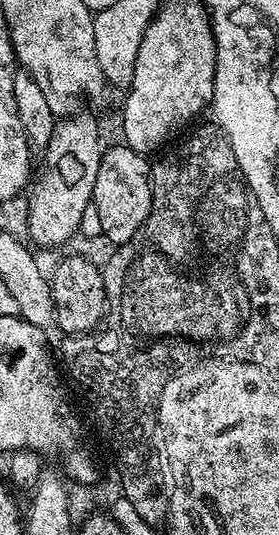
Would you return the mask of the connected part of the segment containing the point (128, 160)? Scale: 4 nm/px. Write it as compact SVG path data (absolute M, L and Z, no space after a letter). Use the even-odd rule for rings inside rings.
M118 142L114 148L106 147L101 154L99 175L95 177L91 212L92 215L97 215L97 224L101 227L102 234L110 240L110 245L126 244L137 235L139 226L145 224L152 201L150 161L142 153L131 150L124 142Z

